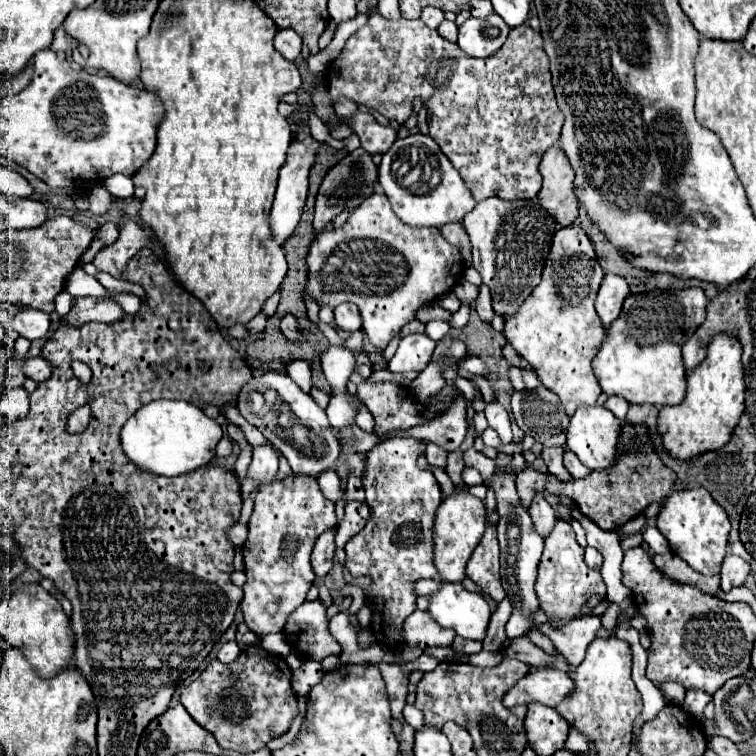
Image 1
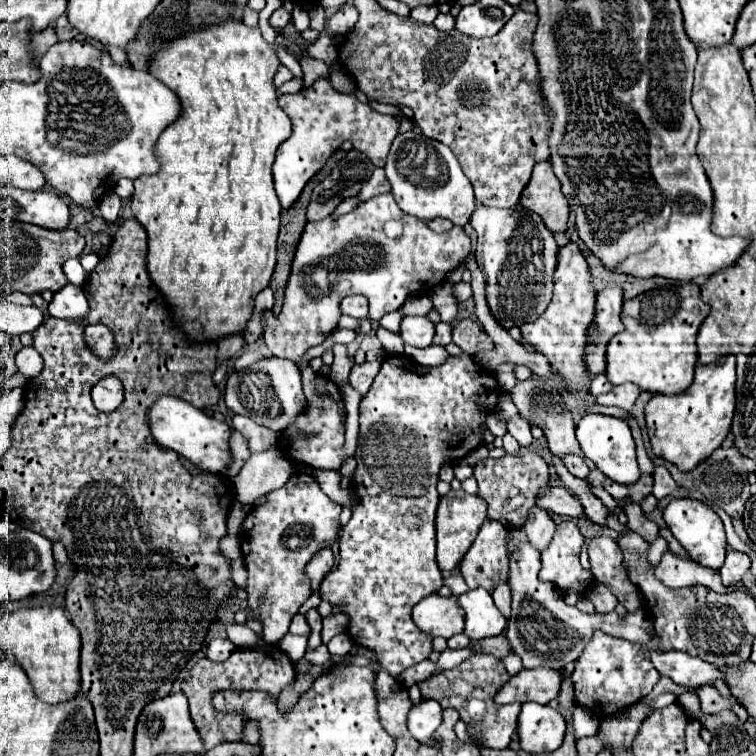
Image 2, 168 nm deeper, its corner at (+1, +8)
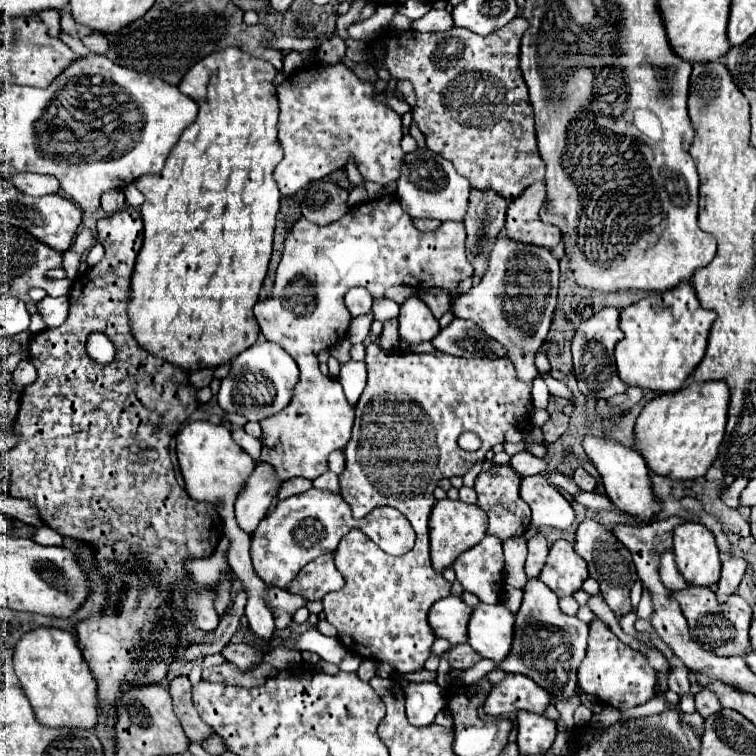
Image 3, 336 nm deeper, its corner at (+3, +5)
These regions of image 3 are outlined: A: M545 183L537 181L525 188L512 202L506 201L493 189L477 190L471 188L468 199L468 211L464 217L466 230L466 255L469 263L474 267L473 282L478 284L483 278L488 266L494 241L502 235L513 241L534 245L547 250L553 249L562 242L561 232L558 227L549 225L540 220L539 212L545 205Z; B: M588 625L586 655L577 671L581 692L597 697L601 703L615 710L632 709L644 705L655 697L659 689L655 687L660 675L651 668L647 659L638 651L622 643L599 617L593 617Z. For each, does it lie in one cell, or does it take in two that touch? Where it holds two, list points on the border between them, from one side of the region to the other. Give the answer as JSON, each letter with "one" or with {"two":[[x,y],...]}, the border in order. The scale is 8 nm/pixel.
{"A":{"two":[[508,202],[504,225],[500,230],[501,234]]},"B":"one"}

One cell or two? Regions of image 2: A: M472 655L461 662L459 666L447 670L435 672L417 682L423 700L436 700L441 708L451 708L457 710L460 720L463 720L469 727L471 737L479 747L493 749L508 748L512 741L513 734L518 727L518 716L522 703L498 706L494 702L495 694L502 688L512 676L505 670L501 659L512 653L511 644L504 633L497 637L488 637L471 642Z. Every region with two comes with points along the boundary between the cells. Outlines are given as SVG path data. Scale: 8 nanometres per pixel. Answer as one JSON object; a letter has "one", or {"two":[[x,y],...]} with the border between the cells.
{"A":{"two":[[472,653],[481,651],[500,659]]}}

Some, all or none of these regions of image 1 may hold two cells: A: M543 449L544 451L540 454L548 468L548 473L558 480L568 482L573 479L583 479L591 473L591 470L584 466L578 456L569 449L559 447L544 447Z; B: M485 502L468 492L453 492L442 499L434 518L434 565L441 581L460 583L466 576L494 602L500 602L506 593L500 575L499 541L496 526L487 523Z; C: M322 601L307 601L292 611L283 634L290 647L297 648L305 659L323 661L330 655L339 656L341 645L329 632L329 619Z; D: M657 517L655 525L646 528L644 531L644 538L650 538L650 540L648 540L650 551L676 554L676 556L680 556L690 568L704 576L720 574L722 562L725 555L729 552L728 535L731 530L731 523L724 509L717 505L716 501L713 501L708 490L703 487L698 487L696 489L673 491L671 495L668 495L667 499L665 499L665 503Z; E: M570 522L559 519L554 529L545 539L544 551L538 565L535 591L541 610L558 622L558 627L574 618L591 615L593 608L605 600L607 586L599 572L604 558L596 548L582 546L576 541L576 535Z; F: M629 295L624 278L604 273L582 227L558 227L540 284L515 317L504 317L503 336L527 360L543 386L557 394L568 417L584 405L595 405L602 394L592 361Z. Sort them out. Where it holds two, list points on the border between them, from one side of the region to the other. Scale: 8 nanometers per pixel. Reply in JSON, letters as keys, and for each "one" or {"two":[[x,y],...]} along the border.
{"A":{"two":[[565,449],[562,454],[562,463],[573,478]]},"B":{"two":[[488,524],[469,556],[464,570],[466,575]]},"C":"one","D":{"two":[[654,526],[669,544],[671,552]]},"E":{"two":[[585,549],[585,563],[590,568],[599,570]]},"F":{"two":[[605,274],[597,290],[594,308],[606,331]]}}

